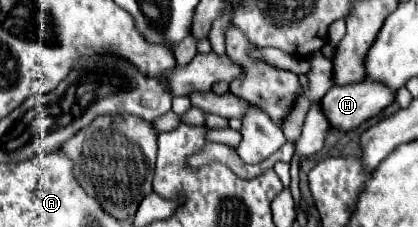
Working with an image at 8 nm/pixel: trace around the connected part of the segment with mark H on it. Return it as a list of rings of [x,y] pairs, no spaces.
[[[364,79],[352,85],[334,85],[322,97],[322,109],[334,129],[356,129],[396,101],[396,91],[382,81]]]

